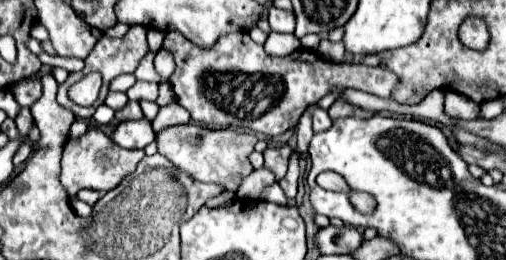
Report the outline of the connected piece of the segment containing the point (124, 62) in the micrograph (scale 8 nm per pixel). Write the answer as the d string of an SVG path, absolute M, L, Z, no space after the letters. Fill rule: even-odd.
M131 26L131 30L129 30L123 38L109 38L109 36L101 36L101 38L97 40L97 44L93 46L91 54L85 58L85 68L83 68L81 72L71 72L71 74L69 74L69 78L67 78L67 80L59 86L57 102L59 102L61 106L65 106L65 108L73 110L73 114L75 114L77 118L91 118L91 116L93 116L93 112L95 112L95 108L97 108L99 104L103 104L103 102L105 102L105 96L107 96L107 92L109 92L109 82L111 82L113 78L117 78L119 74L131 74L131 72L135 72L135 68L137 68L139 60L141 60L141 58L149 52L149 46L147 46L147 38L145 38L145 34L147 34L147 28L145 28L145 26ZM89 70L97 70L97 72L101 72L101 74L107 74L107 78L103 78L101 94L99 94L99 98L97 98L95 106L93 106L93 108L81 108L81 106L75 106L75 104L67 98L67 90L69 90L69 86L71 86L71 84L75 84L77 80L81 80L81 78L83 78Z

